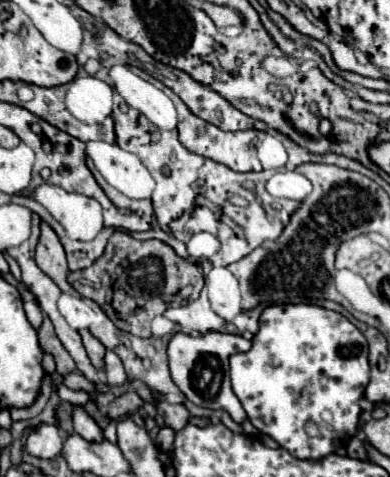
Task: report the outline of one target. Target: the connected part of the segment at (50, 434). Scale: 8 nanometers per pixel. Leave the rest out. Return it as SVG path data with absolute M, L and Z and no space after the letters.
M41 424L29 434L25 448L31 456L45 460L59 456L63 452L63 438L59 434L59 428L55 424Z

